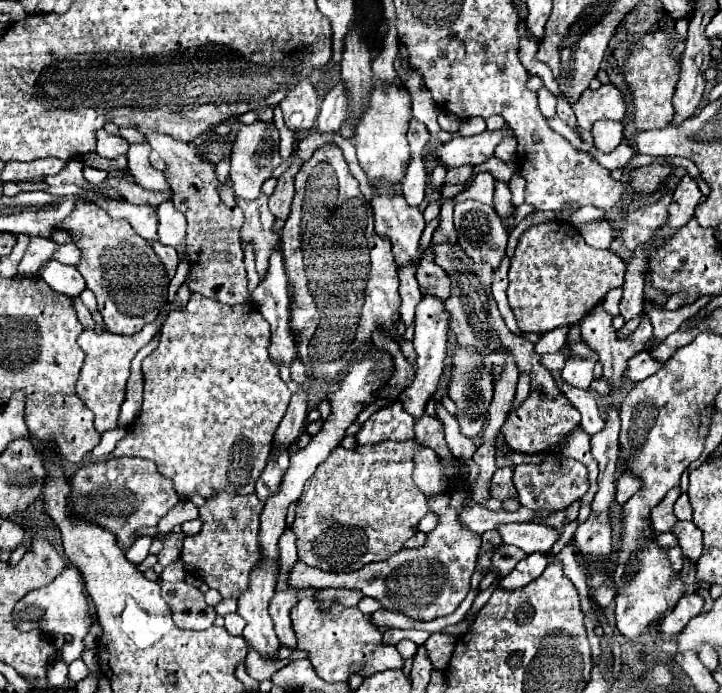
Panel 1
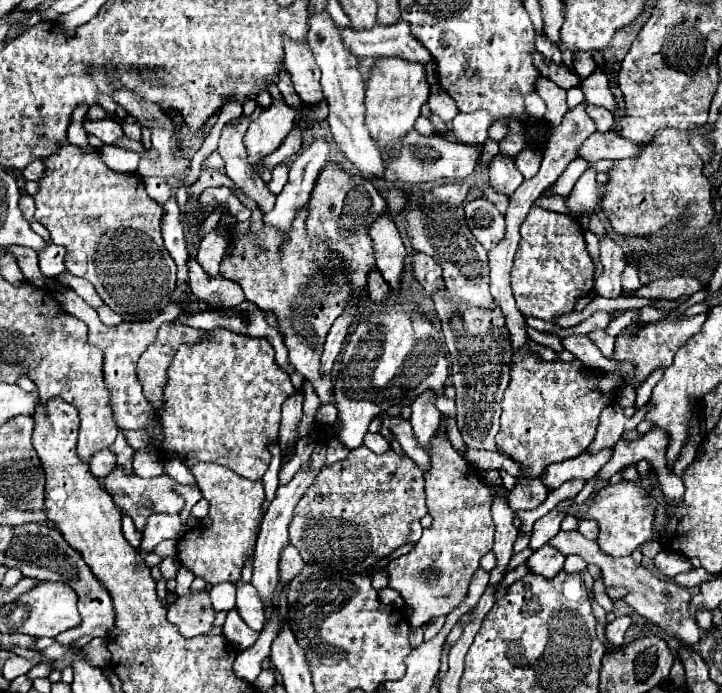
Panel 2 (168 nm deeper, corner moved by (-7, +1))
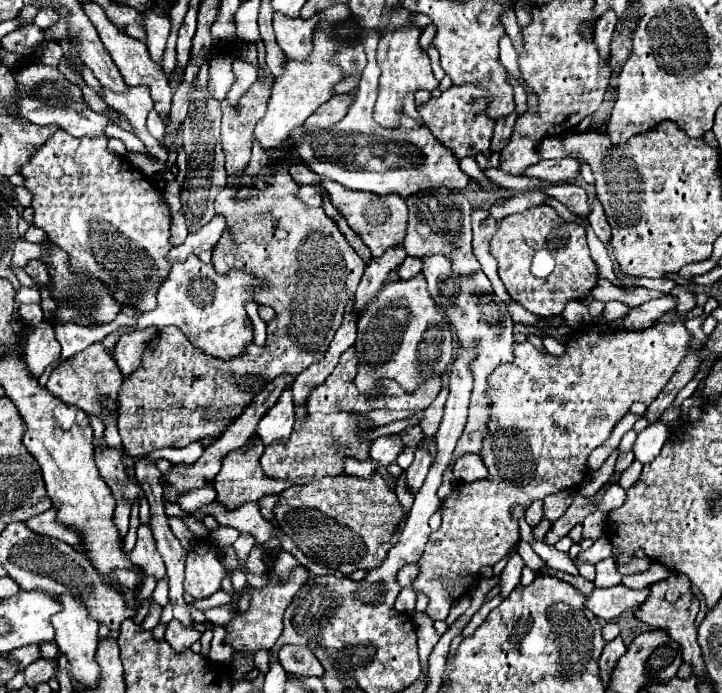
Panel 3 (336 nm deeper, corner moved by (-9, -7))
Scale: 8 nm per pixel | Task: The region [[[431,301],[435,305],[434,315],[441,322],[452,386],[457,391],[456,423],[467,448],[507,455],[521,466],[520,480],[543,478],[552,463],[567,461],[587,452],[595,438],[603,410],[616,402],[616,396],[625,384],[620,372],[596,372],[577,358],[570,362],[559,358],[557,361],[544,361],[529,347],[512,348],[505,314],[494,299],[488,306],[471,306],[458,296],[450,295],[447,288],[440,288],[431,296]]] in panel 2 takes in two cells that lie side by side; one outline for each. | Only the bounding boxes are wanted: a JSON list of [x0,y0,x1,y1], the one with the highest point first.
[[433,288,514,452],[496,347,625,480]]

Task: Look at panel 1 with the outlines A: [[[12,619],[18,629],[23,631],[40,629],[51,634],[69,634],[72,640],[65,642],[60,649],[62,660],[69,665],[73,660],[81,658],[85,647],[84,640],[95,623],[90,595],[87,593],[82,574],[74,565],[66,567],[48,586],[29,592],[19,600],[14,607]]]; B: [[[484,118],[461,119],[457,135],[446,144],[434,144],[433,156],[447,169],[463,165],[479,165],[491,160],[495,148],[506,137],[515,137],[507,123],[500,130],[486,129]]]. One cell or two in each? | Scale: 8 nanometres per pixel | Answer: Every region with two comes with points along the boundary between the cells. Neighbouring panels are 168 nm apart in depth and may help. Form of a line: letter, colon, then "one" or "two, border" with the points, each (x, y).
A: one
B: two, border (486, 130), (484, 129), (479, 133), (468, 136), (456, 135)

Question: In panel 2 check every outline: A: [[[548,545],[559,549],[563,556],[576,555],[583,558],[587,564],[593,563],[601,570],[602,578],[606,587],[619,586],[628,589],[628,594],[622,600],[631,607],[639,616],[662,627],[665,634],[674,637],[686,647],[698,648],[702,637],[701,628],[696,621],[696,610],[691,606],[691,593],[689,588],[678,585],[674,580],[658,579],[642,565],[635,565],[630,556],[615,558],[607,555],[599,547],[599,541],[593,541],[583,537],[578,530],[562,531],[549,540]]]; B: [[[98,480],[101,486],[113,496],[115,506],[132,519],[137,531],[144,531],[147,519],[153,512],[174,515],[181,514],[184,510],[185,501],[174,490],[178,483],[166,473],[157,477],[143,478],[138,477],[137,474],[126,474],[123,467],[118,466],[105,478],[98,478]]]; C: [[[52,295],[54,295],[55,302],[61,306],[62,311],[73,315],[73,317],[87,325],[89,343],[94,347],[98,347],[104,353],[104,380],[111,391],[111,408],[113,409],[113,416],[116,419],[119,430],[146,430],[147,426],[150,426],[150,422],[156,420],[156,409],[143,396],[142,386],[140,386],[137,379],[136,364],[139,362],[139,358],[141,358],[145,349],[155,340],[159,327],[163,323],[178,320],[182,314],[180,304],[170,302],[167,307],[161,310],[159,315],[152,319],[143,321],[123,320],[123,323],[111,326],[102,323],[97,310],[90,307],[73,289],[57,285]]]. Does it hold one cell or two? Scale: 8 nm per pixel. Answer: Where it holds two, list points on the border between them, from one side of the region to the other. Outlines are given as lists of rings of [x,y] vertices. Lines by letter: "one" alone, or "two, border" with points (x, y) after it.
A: one
B: one
C: one

